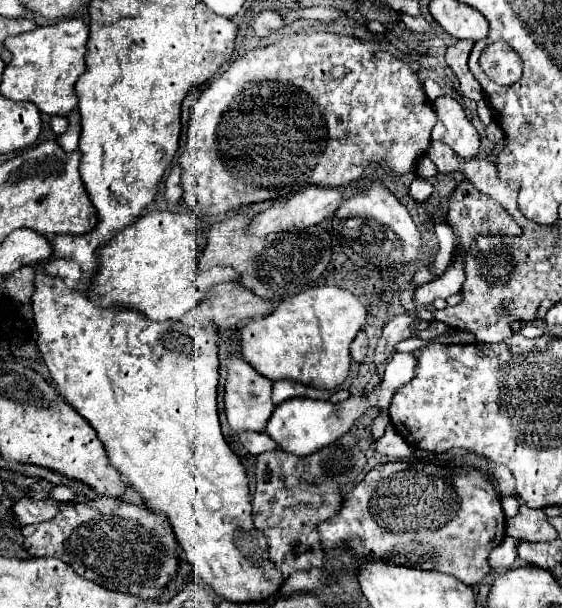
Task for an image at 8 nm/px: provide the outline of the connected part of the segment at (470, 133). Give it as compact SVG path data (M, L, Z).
M439 96L433 102L437 124L431 138L453 148L453 152L465 160L471 160L479 152L479 134L467 120L461 104L451 96Z

